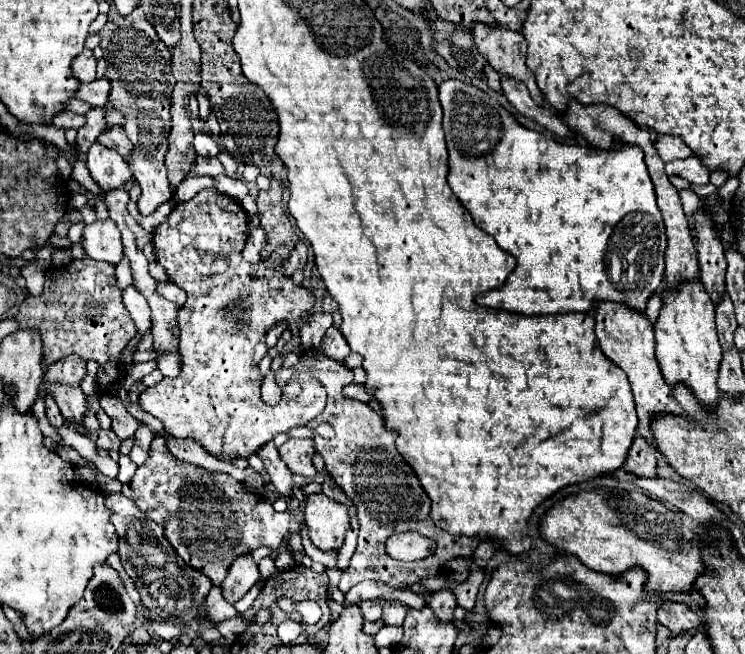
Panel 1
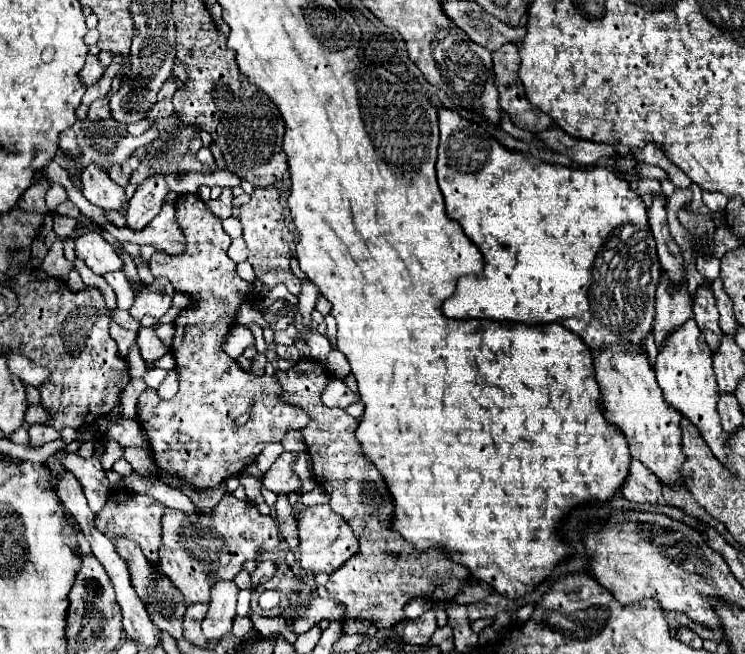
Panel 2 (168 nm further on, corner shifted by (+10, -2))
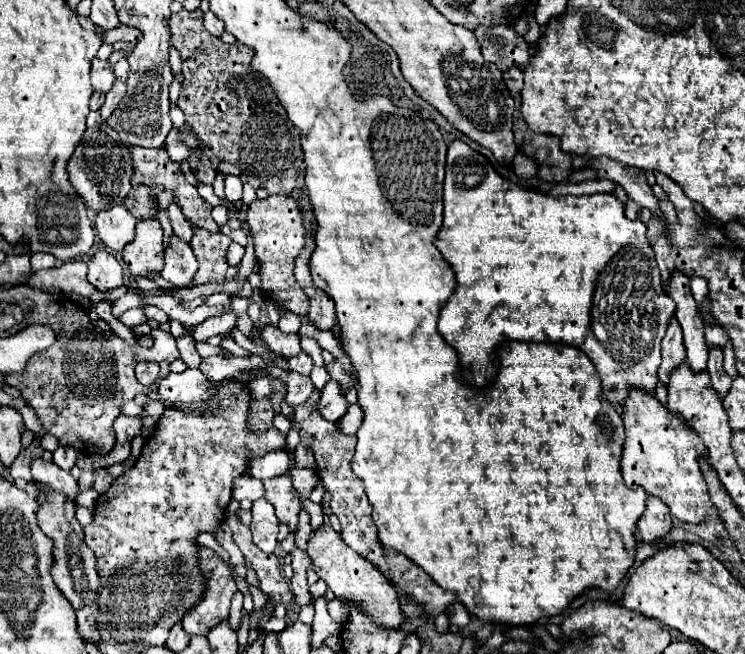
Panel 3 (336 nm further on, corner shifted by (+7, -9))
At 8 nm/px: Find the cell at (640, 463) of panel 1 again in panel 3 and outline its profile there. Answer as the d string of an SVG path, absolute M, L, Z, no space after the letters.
M655 496L647 498L647 510L639 520L639 534L645 544L651 544L659 538L665 538L673 528L673 520L669 508Z

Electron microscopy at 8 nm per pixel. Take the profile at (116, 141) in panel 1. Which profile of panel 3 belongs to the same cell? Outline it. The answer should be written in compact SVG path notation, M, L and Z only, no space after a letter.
M137 186L133 190L131 196L127 196L123 200L123 206L129 208L129 212L133 212L133 216L137 220L149 220L149 218L157 218L157 206L153 202L153 196L151 196L151 190L149 188L141 188Z

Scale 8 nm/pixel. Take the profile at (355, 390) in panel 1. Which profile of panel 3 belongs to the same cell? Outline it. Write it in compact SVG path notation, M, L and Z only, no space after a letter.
M329 380L323 388L321 400L319 400L319 412L329 422L337 422L347 412L345 396L341 394L339 384L335 380Z

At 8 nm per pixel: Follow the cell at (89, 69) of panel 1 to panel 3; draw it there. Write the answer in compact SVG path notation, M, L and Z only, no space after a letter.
M93 58L93 62L91 62L91 84L93 84L93 88L101 90L101 92L109 92L113 86L113 80L115 80L113 66L107 60Z

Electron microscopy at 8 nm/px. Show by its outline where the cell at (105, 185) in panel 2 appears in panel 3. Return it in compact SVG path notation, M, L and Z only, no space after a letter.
M115 204L113 208L103 210L103 212L97 214L95 228L97 228L99 240L101 240L107 248L119 252L119 250L123 250L129 242L133 242L135 224L137 224L137 220L129 214L129 210L123 208L121 204Z

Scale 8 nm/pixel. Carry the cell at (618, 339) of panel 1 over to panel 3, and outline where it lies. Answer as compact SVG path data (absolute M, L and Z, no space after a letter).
M633 390L623 404L625 422L625 448L621 458L623 480L629 488L643 488L647 494L661 498L673 518L689 524L703 522L713 502L707 492L707 482L703 478L699 460L707 460L707 450L701 438L673 412L669 412L657 398L647 396L641 390Z

